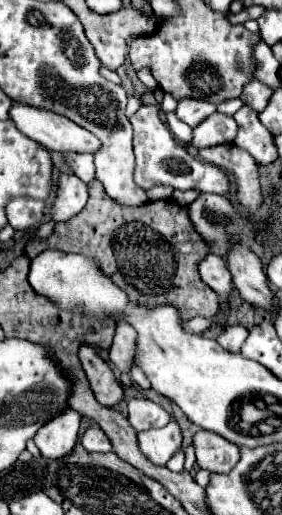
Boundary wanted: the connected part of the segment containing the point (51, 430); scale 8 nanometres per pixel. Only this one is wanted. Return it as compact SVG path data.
M66 408L36 432L34 444L40 448L46 460L56 460L72 452L78 440L80 420L82 416L76 410Z

